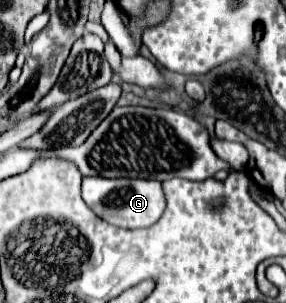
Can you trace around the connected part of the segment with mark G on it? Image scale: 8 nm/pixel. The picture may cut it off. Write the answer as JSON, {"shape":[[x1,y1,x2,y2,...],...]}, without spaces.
{"shape":[[84,177,82,179,82,199,84,203,104,221,122,227,138,229,154,225,164,213,164,193,158,181,150,179,106,179,106,177]]}

